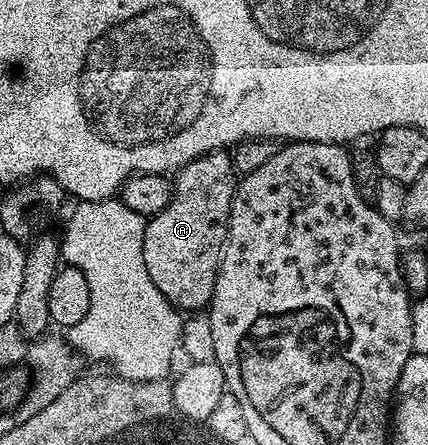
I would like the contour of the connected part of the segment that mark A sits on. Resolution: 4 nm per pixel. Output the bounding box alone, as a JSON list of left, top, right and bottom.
[143,152,238,311]

